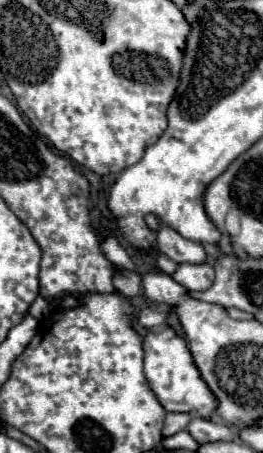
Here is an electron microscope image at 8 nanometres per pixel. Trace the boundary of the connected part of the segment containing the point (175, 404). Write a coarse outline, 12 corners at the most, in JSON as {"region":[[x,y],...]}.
{"region":[[143,339],[145,377],[167,411],[215,413],[187,341]]}

